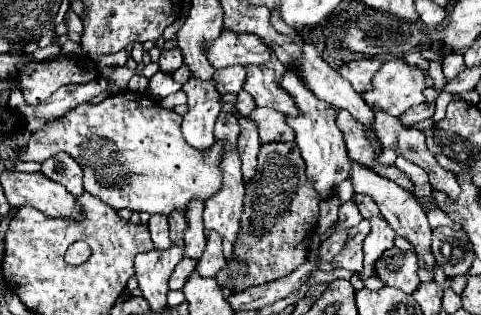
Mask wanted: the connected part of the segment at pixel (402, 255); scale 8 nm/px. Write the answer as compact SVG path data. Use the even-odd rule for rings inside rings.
M390 247L378 259L376 275L382 279L384 285L402 289L404 293L414 293L420 279L418 279L418 265L416 255L412 251L402 251L398 247Z

